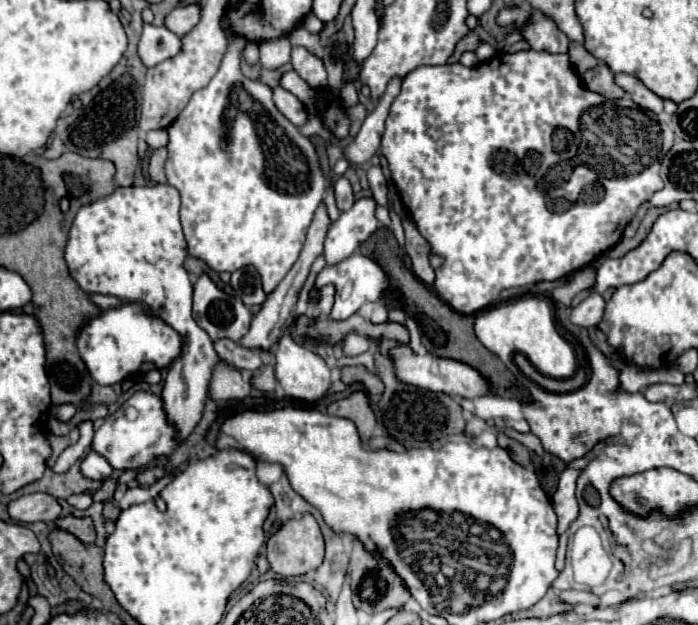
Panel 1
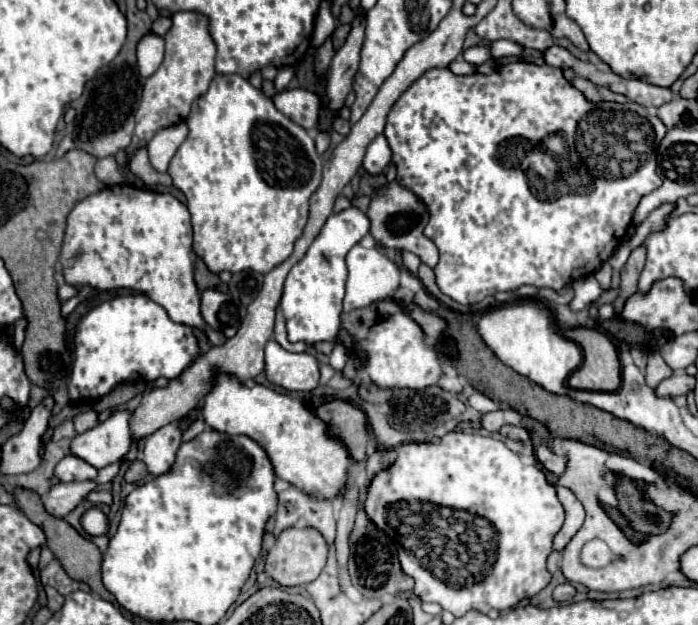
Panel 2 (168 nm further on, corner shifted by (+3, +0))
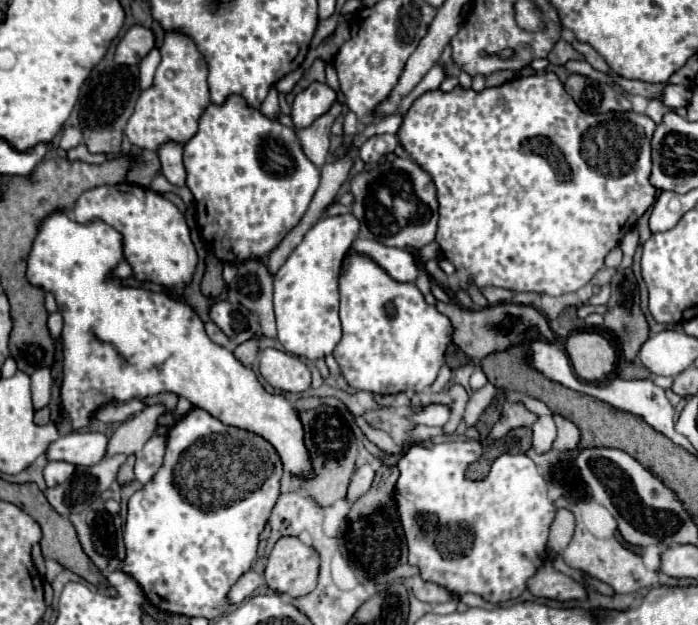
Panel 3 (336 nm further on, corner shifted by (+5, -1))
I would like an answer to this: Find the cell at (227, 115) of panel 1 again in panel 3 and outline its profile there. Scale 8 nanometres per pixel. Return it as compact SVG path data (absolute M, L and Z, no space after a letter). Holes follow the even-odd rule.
M229 97L225 105L207 105L199 117L197 133L183 147L183 165L187 171L187 187L195 197L201 235L223 263L261 261L263 255L269 255L301 221L321 179L319 167L305 157L297 141L297 131L263 115L259 109L249 109L241 97Z

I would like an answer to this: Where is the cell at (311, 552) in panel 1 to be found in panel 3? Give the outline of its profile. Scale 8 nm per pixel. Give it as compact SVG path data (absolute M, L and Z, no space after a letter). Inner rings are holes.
M281 537L269 553L265 581L269 589L299 597L317 585L319 553L297 537Z

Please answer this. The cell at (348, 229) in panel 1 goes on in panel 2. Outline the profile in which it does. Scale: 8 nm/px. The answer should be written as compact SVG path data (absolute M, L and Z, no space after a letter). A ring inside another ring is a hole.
M351 206L339 214L331 214L305 256L289 270L279 304L285 316L289 342L305 342L311 348L319 342L337 342L347 280L345 256L367 234L369 220L361 210Z

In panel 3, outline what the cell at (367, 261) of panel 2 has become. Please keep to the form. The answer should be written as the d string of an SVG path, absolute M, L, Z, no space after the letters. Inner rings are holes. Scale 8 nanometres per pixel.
M355 239L351 249L357 249L357 253L365 253L365 257L373 257L389 277L401 283L413 283L419 275L419 263L413 259L413 255L405 249L385 247L379 241L369 239Z

